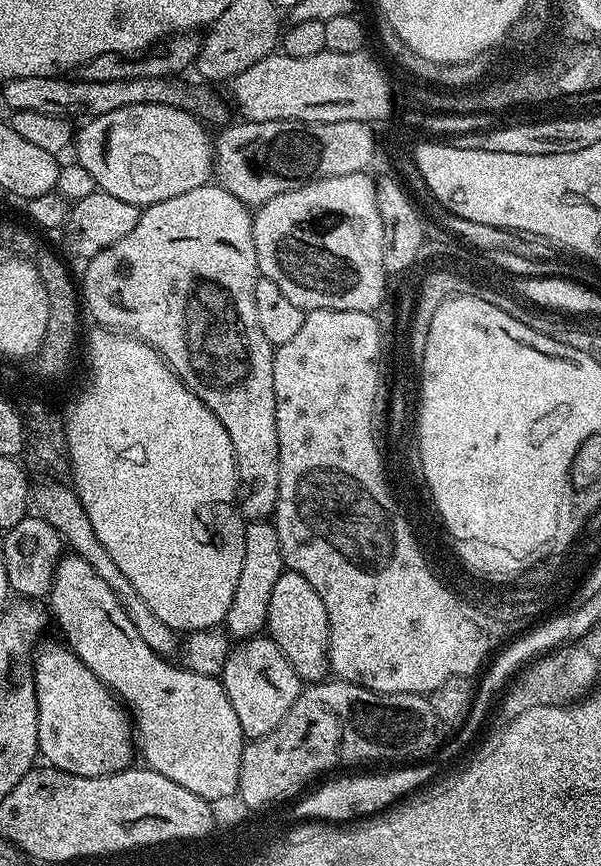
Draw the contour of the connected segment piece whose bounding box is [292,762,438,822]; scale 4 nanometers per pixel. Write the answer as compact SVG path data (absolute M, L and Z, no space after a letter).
M422 762L404 766L402 770L382 772L380 774L362 774L360 776L344 776L320 785L314 792L303 795L300 802L292 808L293 819L299 821L319 820L327 822L347 822L370 815L377 815L393 807L404 797L415 793L428 780L433 781L438 770Z

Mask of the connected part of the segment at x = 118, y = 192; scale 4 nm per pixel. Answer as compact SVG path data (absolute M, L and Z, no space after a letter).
M161 104L122 106L122 110L110 110L110 114L89 120L81 128L84 129L81 132L79 129L74 136L75 159L90 174L90 178L94 178L99 191L114 194L114 198L122 198L122 202L137 206L166 202L166 198L186 194L186 190L194 190L213 179L213 137L208 137L209 129L201 121L181 108Z

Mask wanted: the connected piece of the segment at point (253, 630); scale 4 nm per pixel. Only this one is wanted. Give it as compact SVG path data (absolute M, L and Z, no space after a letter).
M268 520L251 521L244 530L242 575L238 578L238 587L234 589L234 602L230 602L226 621L227 635L233 641L248 640L252 636L261 635L267 629L270 594L285 570L275 523Z

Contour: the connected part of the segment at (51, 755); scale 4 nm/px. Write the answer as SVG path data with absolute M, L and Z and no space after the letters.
M63 643L60 644L44 646L42 644L34 656L40 756L48 759L45 761L51 767L75 776L109 776L115 772L121 772L124 768L133 767L133 721L122 711L113 693L104 687L101 680L93 676L88 667L72 653L72 649Z

